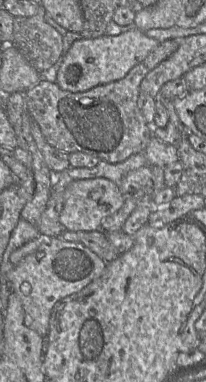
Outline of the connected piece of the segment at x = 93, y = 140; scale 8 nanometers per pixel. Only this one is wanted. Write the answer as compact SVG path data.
M180 38L160 42L125 77L87 91L72 93L61 89L57 83L41 79L36 86L25 92L28 111L47 142L65 153L81 152L112 164L144 153L153 137L153 127L146 123L138 107L140 84L152 69L177 50L179 44Z

